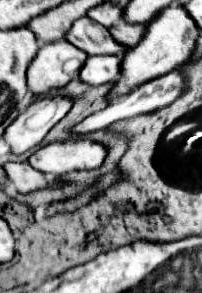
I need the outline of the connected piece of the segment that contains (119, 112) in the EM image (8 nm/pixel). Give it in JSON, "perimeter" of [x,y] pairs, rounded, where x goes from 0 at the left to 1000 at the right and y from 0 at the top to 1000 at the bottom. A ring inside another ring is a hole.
{"perimeter":[[[861,239],[822,259],[792,259],[792,266],[762,266],[723,287],[703,287],[634,328],[574,341],[564,355],[535,355],[515,375],[446,389],[436,403],[416,403],[376,430],[356,430],[347,457],[436,457],[465,444],[505,444],[574,410],[653,403],[703,382],[752,382],[752,375],[802,369],[802,362],[842,355],[851,341],[871,341],[901,321],[901,307],[911,307],[901,246]]]}

